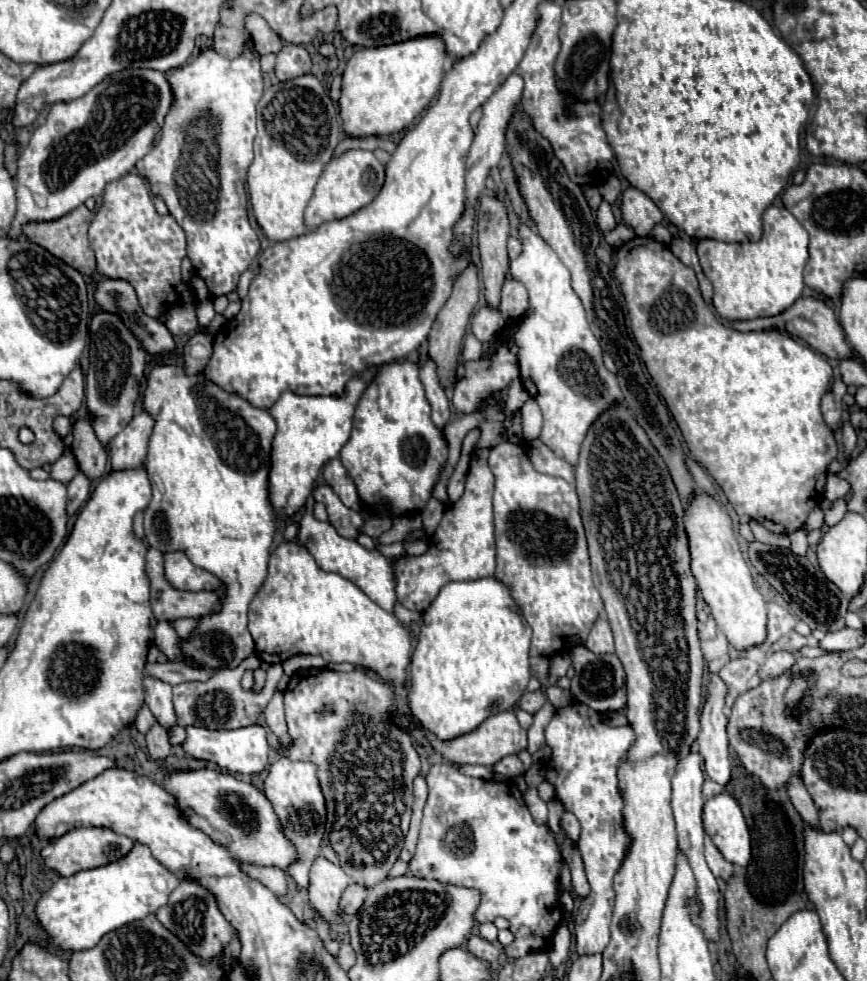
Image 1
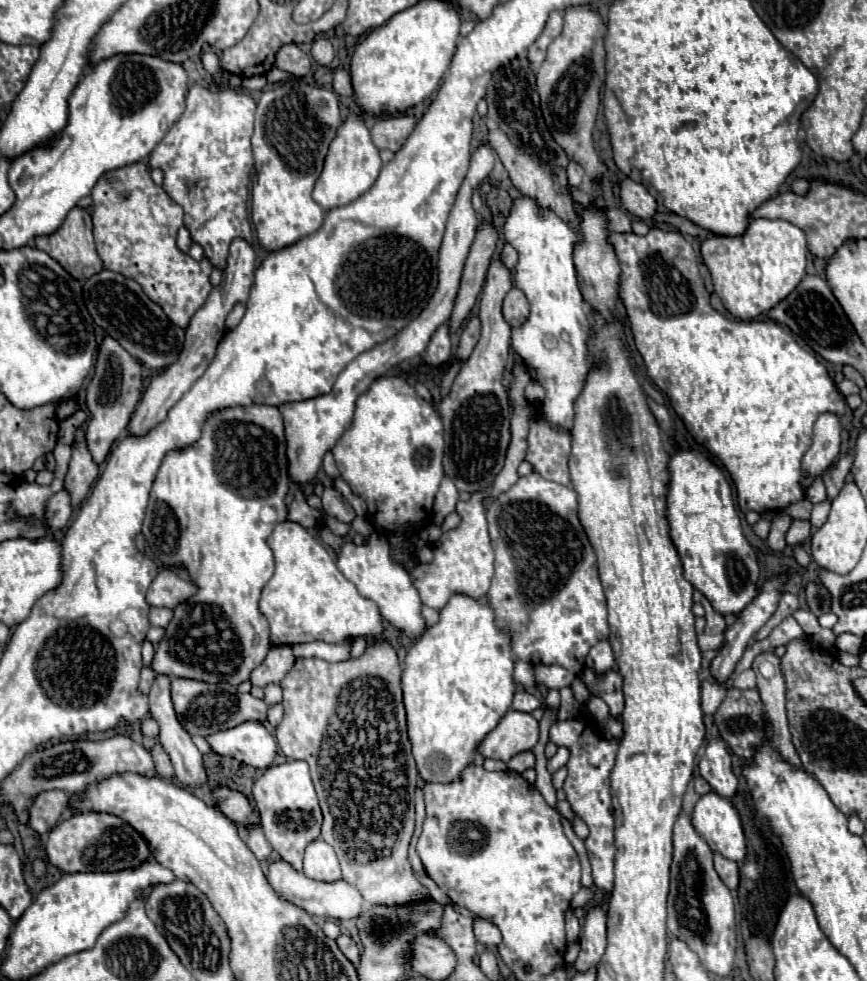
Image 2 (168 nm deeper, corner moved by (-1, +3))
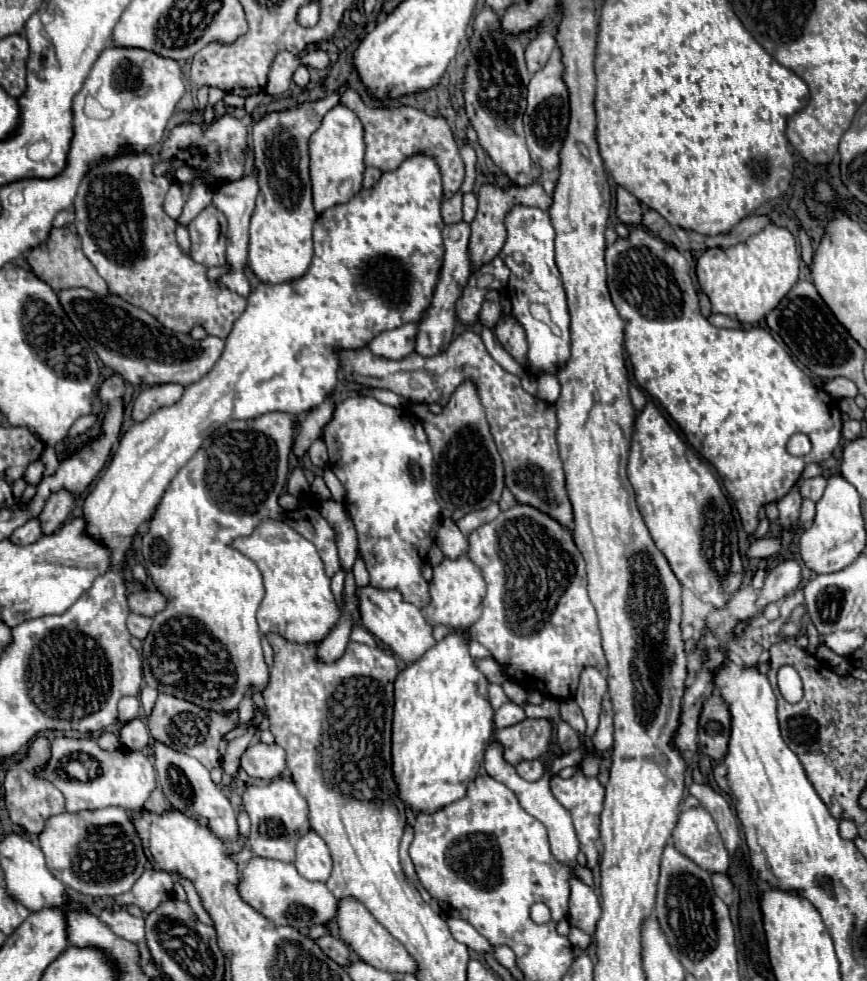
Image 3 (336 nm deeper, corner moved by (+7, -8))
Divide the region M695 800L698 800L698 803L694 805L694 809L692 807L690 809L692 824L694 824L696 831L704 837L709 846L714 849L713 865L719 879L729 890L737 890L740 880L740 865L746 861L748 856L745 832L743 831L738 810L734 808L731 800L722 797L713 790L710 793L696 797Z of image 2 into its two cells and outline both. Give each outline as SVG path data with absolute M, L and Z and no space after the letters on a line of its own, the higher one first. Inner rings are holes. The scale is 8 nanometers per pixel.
M713 790L696 797L695 800L698 800L698 803L694 805L694 809L691 807L690 812L692 824L694 824L696 831L704 837L715 852L726 857L726 859L733 860L736 864L742 865L748 856L748 848L741 819L738 810L734 808L734 804Z
M713 852L713 865L714 870L718 873L719 879L728 887L729 890L737 890L739 887L740 880L740 865L736 864L731 859L726 859L726 857L718 854L718 852Z

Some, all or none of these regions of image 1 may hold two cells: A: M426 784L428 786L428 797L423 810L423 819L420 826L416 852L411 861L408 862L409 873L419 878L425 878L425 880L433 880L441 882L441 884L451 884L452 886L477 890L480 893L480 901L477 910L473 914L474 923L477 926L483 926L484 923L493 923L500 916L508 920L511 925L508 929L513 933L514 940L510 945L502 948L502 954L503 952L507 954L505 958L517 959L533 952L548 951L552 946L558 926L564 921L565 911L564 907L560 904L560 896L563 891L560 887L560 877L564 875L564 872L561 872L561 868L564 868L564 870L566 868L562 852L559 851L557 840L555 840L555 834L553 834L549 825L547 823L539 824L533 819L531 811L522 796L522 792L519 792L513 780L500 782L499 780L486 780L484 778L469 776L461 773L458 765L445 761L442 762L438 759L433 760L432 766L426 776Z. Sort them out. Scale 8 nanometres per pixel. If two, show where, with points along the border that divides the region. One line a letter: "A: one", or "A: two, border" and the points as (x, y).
A: one

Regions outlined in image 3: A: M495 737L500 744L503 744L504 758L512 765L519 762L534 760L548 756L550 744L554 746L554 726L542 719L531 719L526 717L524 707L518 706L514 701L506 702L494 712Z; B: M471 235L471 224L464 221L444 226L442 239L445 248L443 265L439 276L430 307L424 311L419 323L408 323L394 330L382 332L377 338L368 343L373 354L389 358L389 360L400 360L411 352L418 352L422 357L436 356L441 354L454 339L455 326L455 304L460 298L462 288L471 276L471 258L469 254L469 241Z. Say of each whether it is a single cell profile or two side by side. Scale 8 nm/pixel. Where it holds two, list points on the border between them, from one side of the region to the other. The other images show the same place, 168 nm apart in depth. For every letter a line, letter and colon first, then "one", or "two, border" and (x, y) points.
A: two, border (526, 717), (512, 725), (500, 727), (496, 730)
B: two, border (418, 323), (414, 338), (415, 350)

